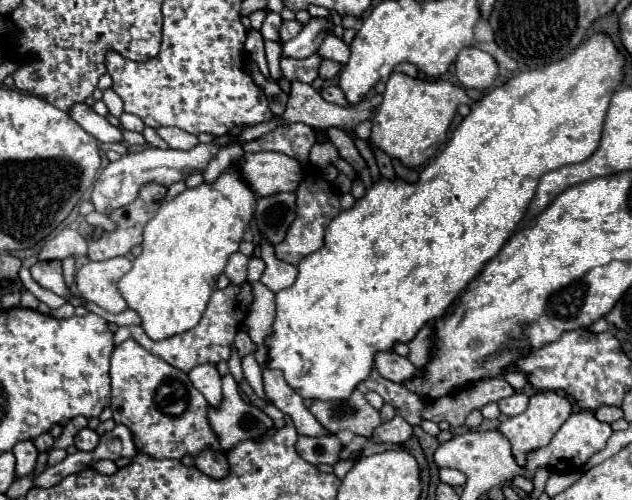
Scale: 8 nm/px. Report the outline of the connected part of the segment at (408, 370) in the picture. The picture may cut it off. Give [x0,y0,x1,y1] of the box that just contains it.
[375,352,421,382]

